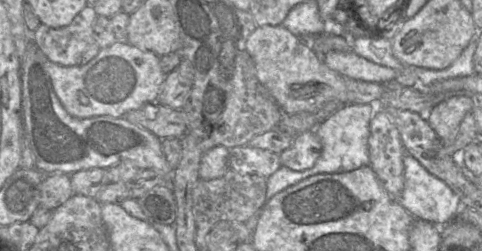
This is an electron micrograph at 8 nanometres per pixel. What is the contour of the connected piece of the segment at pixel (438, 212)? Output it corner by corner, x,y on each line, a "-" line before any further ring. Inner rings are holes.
406,153
403,163
404,188
399,197
401,205
416,219
429,221
439,227
453,220
462,207
462,202
453,190
424,168
414,156

